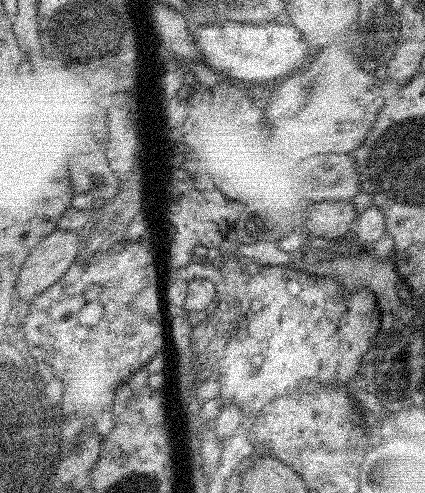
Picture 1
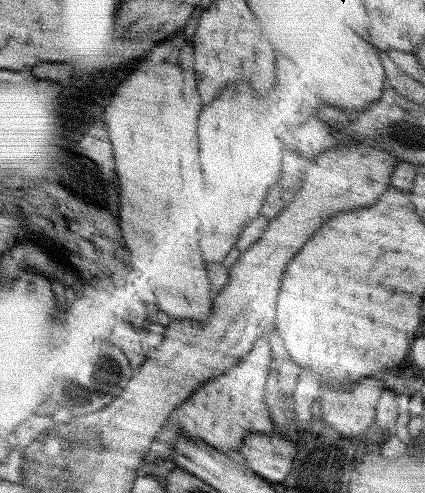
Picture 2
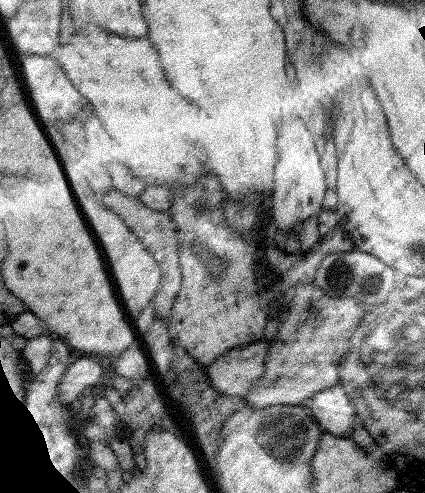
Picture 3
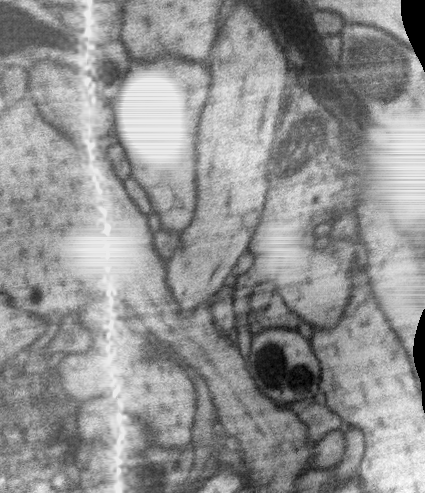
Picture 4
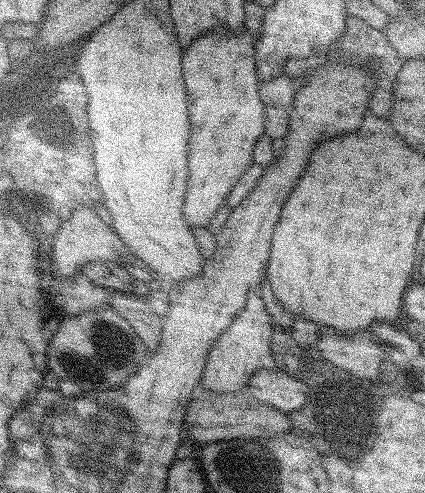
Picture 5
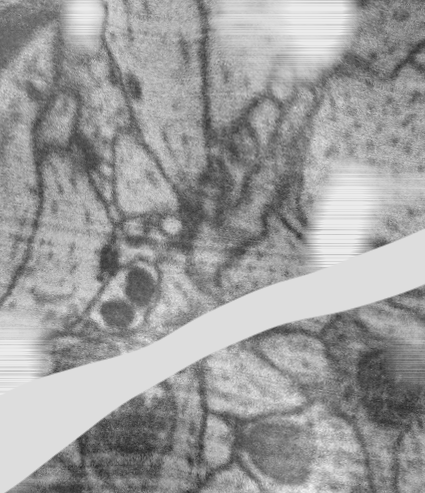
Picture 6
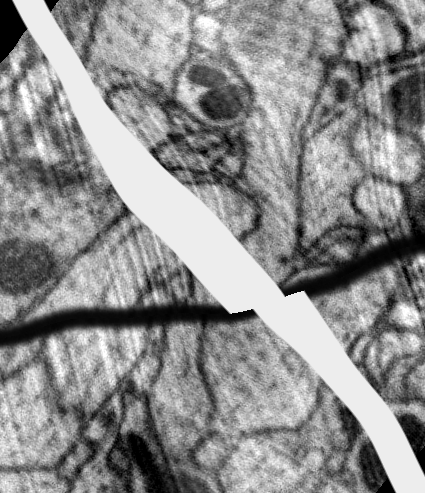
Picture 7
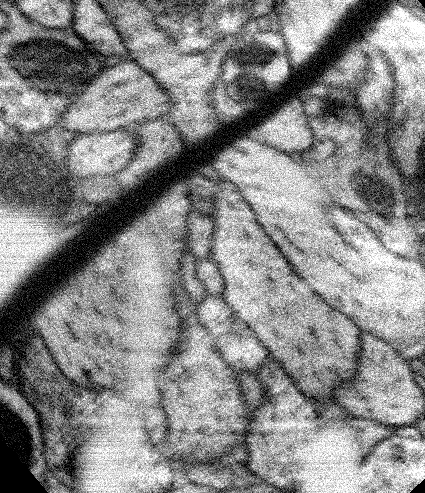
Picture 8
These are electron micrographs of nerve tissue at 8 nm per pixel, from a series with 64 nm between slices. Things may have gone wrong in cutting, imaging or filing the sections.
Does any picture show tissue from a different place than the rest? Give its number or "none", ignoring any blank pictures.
1

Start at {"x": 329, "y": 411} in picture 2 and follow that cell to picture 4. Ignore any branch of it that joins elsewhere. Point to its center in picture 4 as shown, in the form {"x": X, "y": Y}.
{"x": 6, "y": 331}

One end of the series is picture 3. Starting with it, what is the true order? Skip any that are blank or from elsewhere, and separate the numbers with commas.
3, 6, 8, 5, 2, 7, 4

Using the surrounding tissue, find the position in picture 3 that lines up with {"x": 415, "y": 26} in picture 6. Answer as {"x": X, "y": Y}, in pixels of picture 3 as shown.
{"x": 24, "y": 150}

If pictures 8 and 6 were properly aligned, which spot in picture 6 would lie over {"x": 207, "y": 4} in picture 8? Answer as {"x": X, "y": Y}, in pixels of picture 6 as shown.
{"x": 125, "y": 413}

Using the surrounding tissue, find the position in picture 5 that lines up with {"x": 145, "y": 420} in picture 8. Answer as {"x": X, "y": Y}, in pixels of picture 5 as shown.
{"x": 395, "y": 108}

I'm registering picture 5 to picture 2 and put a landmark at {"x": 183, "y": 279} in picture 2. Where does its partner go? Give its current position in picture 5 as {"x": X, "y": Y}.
{"x": 171, "y": 247}

